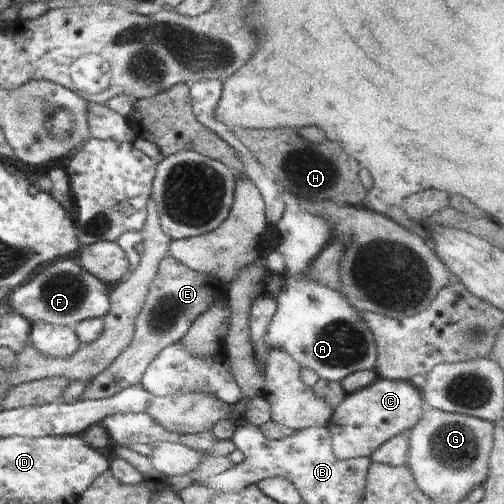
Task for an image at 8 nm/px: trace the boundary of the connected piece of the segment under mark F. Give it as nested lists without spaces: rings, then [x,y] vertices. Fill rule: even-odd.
[[[77,256],[64,257],[42,266],[38,272],[30,278],[27,283],[16,287],[7,296],[6,303],[13,308],[17,314],[24,316],[30,323],[48,323],[51,325],[64,325],[74,328],[76,323],[83,320],[104,318],[105,314],[111,310],[109,292],[111,286],[101,281],[97,276],[88,272],[79,262]]]

